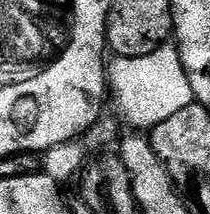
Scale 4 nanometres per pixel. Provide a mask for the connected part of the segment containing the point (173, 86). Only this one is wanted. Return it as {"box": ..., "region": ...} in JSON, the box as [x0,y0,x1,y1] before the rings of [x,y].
{"box":[110,44,194,128],"region":[[[175,44],[159,46],[150,56],[138,56],[137,58],[116,58],[110,66],[110,94],[116,97],[116,106],[124,113],[124,118],[132,128],[151,128],[162,120],[174,116],[174,112],[182,112],[194,101],[190,80],[186,76],[186,68],[182,64],[180,49]]]}

